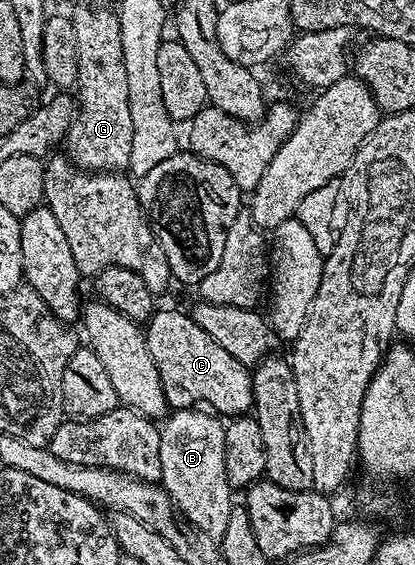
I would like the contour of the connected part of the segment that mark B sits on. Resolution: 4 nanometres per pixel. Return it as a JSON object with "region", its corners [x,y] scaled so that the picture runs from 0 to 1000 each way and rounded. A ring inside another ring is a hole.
{"region":[[[489,724],[419,726],[386,754],[388,857],[424,903],[472,940],[535,956],[566,896],[542,834],[540,747]]]}

